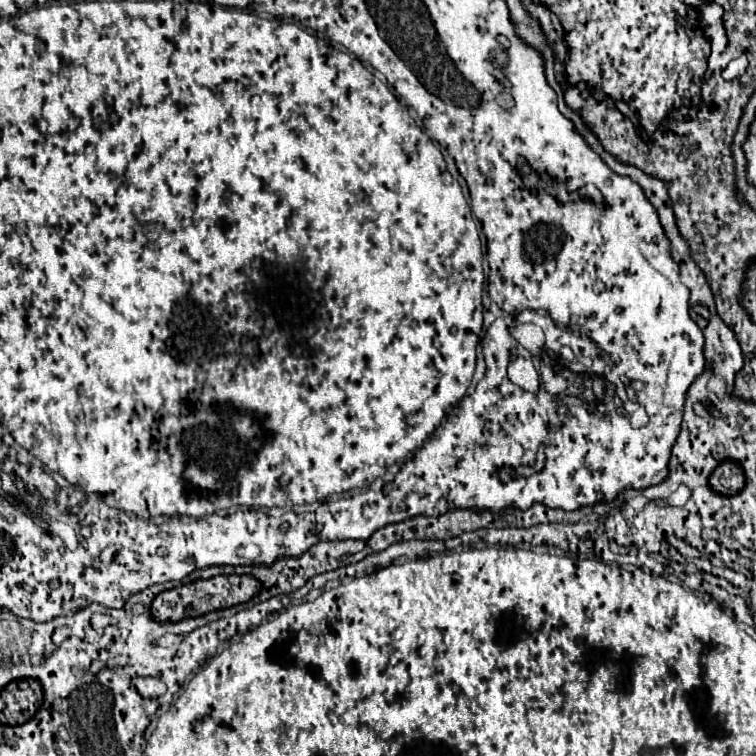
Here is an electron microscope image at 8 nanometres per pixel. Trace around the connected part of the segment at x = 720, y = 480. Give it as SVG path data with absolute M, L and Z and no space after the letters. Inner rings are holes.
M723 461L717 465L717 469L709 477L709 485L713 491L721 495L735 495L745 485L745 473L743 467L737 461Z

